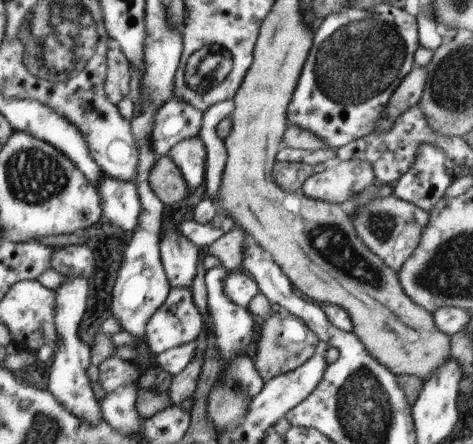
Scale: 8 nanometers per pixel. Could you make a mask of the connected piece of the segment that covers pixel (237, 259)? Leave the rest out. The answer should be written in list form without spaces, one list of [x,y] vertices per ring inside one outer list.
[[[235,227],[231,232],[225,234],[211,246],[199,246],[200,252],[207,255],[217,256],[226,269],[235,270],[241,268],[244,263],[244,244],[248,233],[242,227]]]

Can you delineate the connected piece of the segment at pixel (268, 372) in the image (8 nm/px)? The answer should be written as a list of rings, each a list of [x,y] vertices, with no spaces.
[[[287,309],[276,311],[259,326],[259,339],[255,342],[256,350],[254,356],[255,368],[259,370],[259,376],[264,382],[273,380],[276,376],[287,374],[297,370],[303,364],[307,364],[313,355],[318,352],[319,338],[318,333],[305,324],[298,316],[291,314]]]

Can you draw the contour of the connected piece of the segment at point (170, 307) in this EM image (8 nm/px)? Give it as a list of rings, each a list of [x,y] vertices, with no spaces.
[[[172,287],[166,303],[151,317],[145,339],[158,355],[197,340],[205,330],[191,288]]]

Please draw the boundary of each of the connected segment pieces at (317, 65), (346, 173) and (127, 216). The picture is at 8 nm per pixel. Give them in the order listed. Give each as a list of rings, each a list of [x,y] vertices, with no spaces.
[[[389,4],[370,9],[349,6],[324,18],[287,110],[289,126],[317,134],[334,150],[375,133],[390,96],[411,70],[417,27],[415,16]]]
[[[349,160],[312,174],[302,184],[302,190],[305,195],[317,200],[348,205],[355,194],[374,182],[371,164],[363,160]]]
[[[103,174],[98,191],[102,196],[104,216],[115,226],[121,226],[126,233],[133,233],[143,212],[137,185]]]

